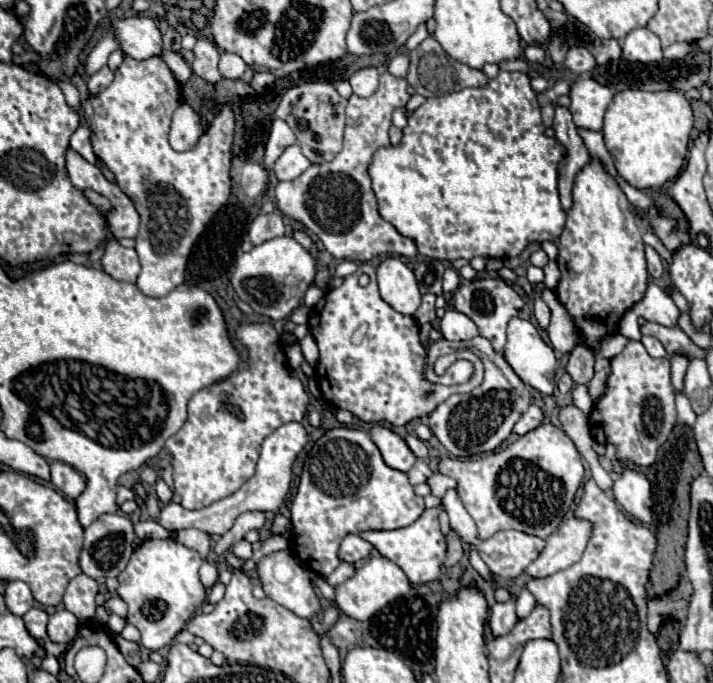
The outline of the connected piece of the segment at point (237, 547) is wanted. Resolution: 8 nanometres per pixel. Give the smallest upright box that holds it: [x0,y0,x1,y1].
[230,540,252,559]

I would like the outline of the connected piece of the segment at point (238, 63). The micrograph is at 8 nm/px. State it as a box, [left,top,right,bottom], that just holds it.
[219,51,248,79]

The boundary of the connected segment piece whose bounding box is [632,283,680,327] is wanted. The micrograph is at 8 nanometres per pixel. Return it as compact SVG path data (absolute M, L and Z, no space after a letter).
M656 283L648 285L648 291L640 303L634 305L632 309L638 317L644 317L646 321L654 321L660 325L676 325L680 315L680 310L672 301L672 297Z

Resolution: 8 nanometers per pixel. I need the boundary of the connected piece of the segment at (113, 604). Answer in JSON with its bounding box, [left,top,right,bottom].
[104,597,126,617]

